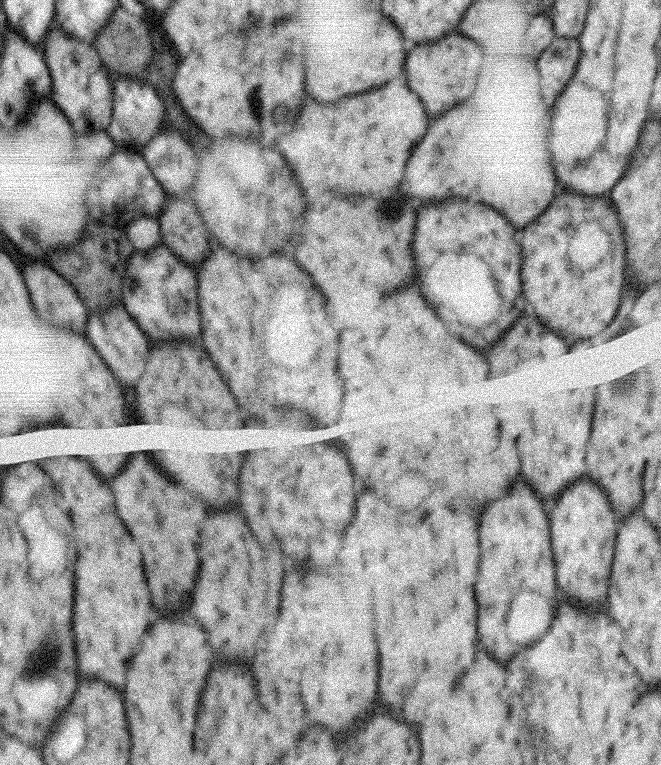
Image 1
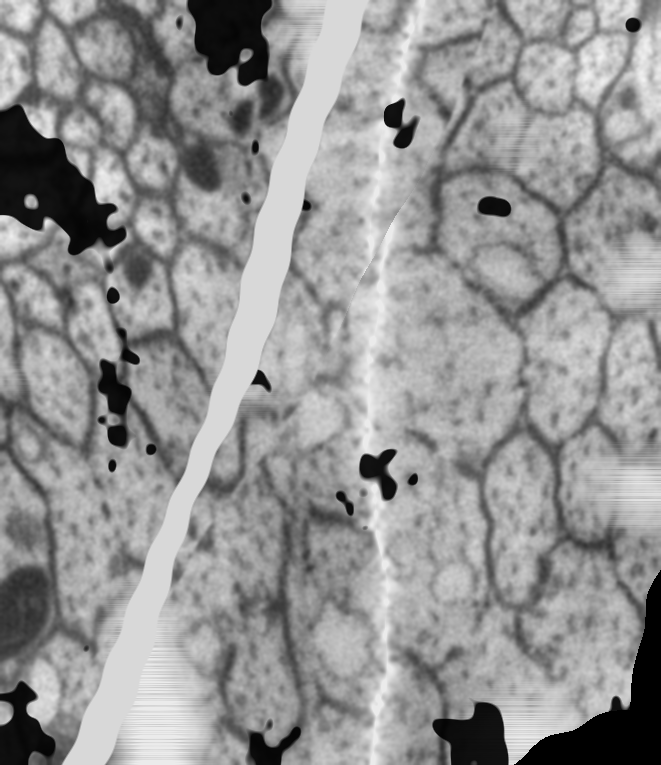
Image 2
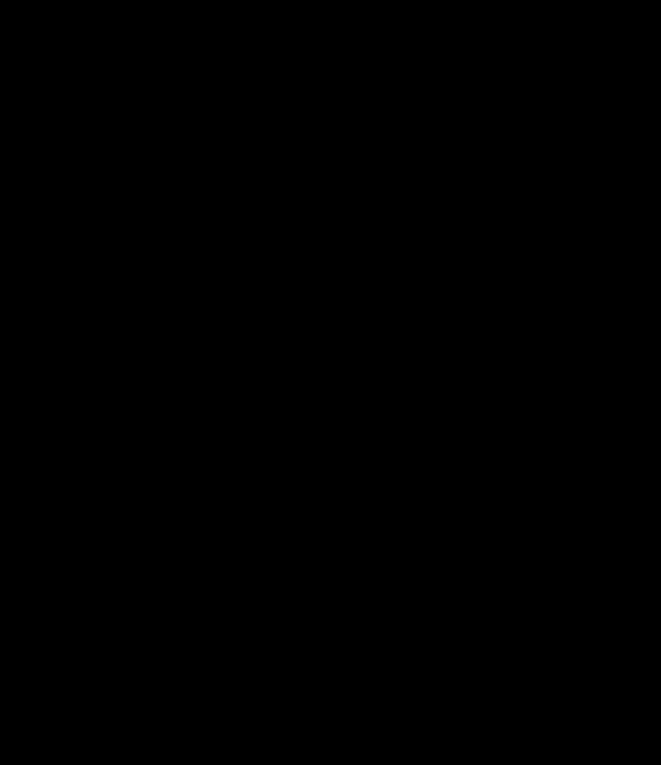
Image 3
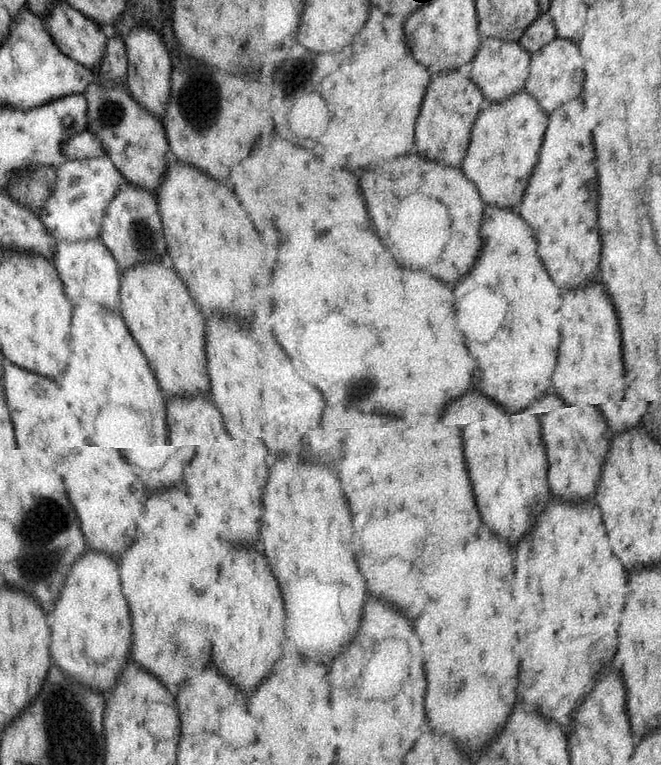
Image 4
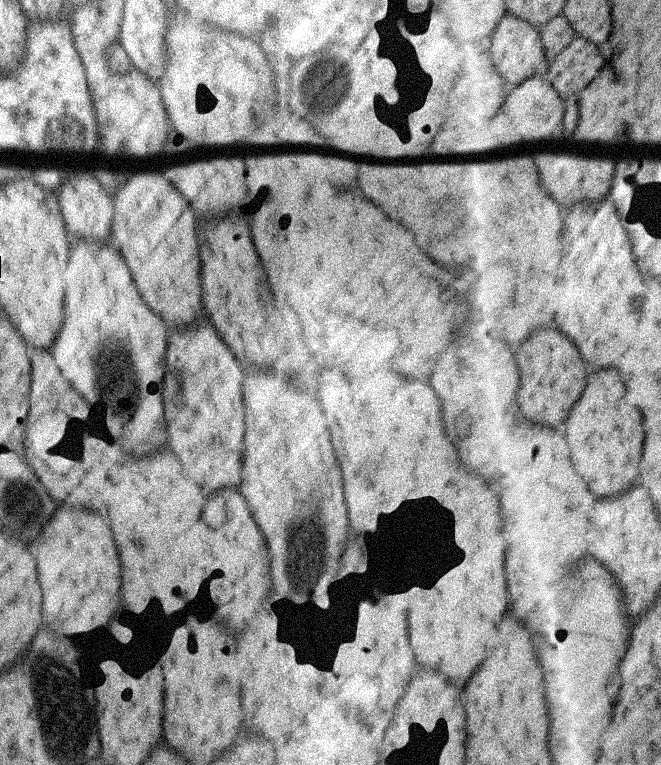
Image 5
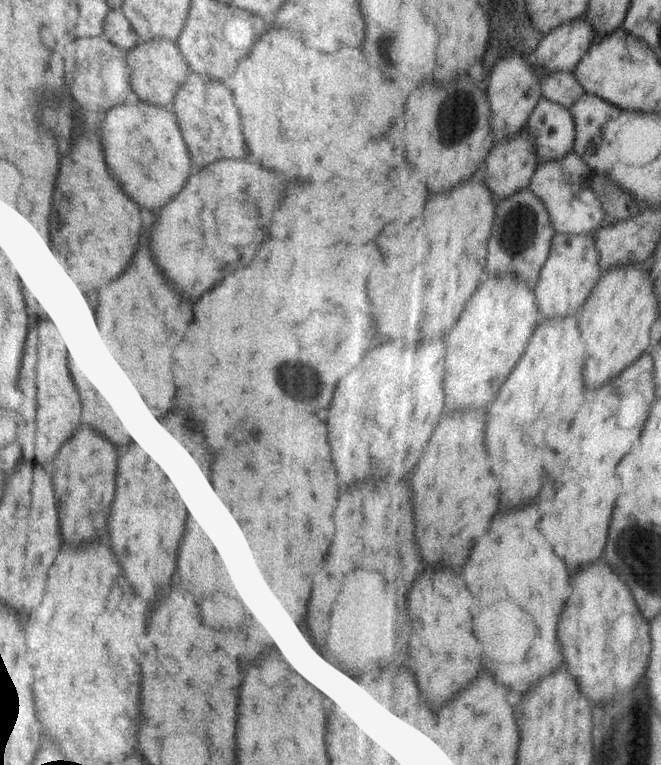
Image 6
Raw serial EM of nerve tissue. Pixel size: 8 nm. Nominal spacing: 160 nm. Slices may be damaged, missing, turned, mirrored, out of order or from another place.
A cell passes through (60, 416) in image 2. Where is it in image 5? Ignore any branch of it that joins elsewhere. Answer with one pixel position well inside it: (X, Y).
(20, 234)

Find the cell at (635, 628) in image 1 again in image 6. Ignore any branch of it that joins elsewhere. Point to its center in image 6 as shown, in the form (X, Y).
(19, 537)

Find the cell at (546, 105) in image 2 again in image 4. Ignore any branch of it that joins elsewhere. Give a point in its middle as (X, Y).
(501, 68)

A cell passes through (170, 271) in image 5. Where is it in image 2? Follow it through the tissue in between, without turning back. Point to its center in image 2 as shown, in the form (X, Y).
(163, 383)

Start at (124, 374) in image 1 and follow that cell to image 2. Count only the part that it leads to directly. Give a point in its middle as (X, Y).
(90, 329)

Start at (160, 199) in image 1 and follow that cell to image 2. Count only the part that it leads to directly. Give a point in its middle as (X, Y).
(110, 197)

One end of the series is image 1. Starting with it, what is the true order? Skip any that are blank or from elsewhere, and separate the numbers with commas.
1, 2, 6, 4, 5

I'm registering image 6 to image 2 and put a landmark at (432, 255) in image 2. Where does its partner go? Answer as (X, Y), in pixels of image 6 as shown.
(258, 267)

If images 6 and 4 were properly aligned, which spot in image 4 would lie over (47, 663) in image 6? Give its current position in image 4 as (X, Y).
(607, 646)

